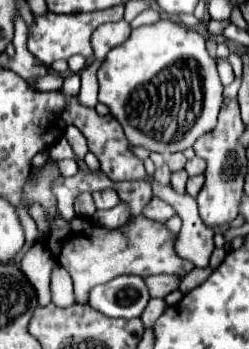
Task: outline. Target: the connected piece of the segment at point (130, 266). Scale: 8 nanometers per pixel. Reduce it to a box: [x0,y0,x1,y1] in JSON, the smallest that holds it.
[24,163,192,303]

